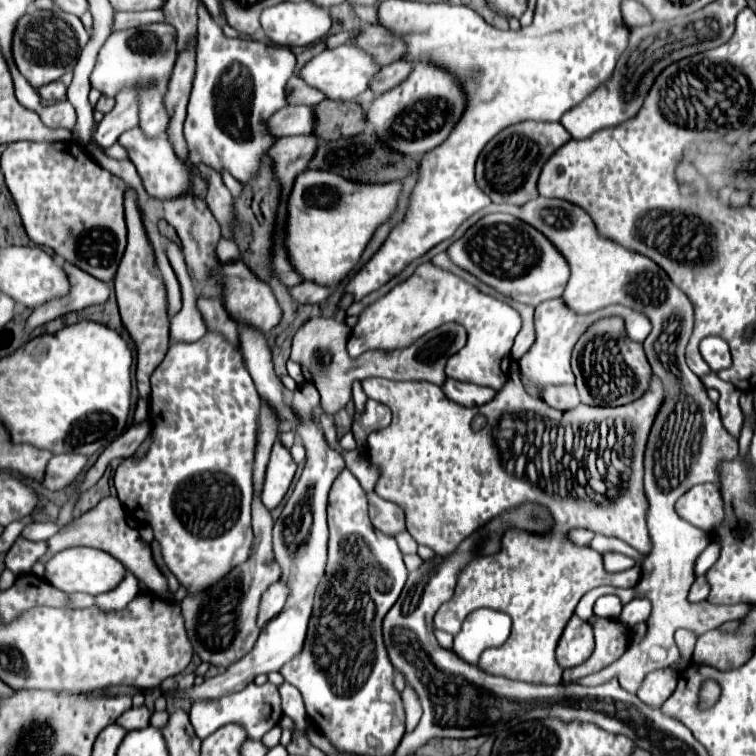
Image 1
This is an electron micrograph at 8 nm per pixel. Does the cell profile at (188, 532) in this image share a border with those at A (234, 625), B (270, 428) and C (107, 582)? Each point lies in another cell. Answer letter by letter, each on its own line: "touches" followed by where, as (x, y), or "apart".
A: touches (236, 565)
B: touches (254, 447)
C: apart

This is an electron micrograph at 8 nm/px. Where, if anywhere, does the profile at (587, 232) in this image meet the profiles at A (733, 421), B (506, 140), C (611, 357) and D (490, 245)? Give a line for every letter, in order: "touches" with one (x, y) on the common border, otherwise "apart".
A: touches (724, 426)
B: touches (528, 201)
C: touches (647, 359)
D: touches (553, 245)

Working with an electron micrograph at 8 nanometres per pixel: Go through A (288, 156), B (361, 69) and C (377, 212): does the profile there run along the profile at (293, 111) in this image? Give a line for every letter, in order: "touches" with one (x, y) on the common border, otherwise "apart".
A: touches (294, 135)
B: apart
C: apart

